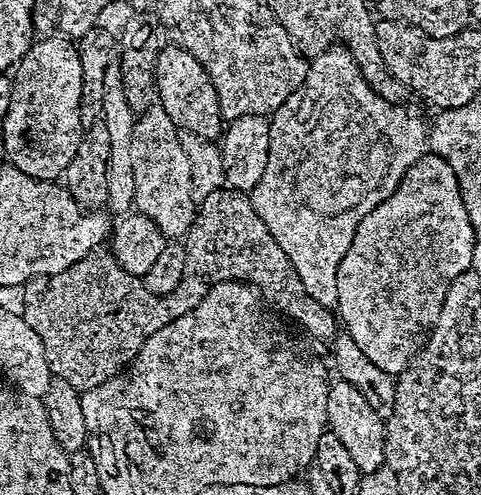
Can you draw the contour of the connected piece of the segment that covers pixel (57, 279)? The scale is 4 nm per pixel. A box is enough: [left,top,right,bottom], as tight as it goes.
[21,187,339,394]

